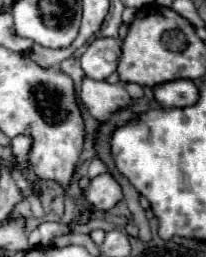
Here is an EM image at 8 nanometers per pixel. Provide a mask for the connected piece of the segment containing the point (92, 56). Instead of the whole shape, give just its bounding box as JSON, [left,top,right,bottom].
[81,37,121,79]

